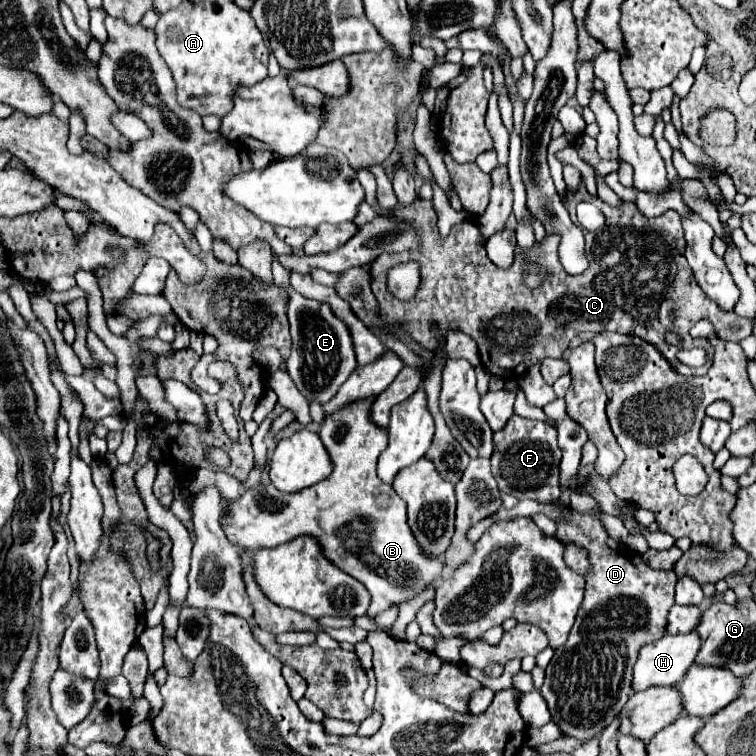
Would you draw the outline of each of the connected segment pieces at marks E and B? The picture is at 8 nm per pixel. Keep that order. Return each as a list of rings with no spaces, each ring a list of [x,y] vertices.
[[[289,292],[287,318],[291,324],[291,356],[287,358],[287,372],[297,384],[299,392],[311,402],[325,404],[335,396],[335,390],[349,378],[349,374],[357,368],[355,348],[351,340],[351,332],[343,320],[339,320],[329,304],[321,304],[317,300],[309,300],[299,292]]]
[[[355,402],[327,416],[321,424],[321,440],[333,464],[329,478],[299,494],[283,494],[271,484],[249,488],[227,504],[221,526],[229,542],[237,544],[241,552],[277,548],[297,536],[313,536],[337,568],[369,590],[369,618],[375,618],[377,612],[415,598],[427,584],[441,576],[443,562],[421,552],[407,526],[405,502],[375,472],[377,458],[387,448],[387,430],[371,422],[371,402]]]

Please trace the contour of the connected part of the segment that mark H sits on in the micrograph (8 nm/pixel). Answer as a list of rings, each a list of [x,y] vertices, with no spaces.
[[[695,632],[663,636],[657,642],[651,642],[641,648],[633,672],[633,690],[647,690],[651,686],[673,686],[683,680],[683,674],[693,664],[693,658],[699,652],[699,636]]]

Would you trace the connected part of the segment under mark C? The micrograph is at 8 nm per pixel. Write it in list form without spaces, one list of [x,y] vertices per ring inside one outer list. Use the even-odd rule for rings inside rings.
[[[581,186],[581,190],[577,192],[575,198],[577,200],[591,200],[591,204],[601,208],[601,212],[605,214],[603,230],[583,232],[585,234],[585,256],[589,258],[591,266],[583,274],[577,274],[577,276],[567,274],[559,262],[559,254],[557,254],[559,242],[561,242],[559,236],[547,236],[543,246],[535,244],[527,252],[521,252],[517,248],[515,250],[515,264],[509,270],[501,270],[483,252],[479,228],[471,220],[455,224],[451,228],[451,234],[443,240],[439,236],[439,230],[437,230],[437,214],[435,214],[431,202],[419,200],[413,206],[397,206],[393,210],[393,216],[413,222],[413,226],[419,232],[419,246],[415,250],[405,250],[403,254],[383,254],[379,260],[373,262],[371,286],[373,286],[373,294],[377,298],[377,304],[379,304],[379,318],[391,330],[399,330],[403,326],[403,330],[409,332],[409,336],[429,352],[437,350],[439,342],[447,338],[447,330],[459,330],[477,342],[483,366],[493,376],[499,376],[503,380],[519,380],[531,364],[537,364],[543,358],[561,358],[563,352],[567,350],[571,338],[581,334],[581,332],[595,332],[595,334],[619,332],[619,334],[639,336],[641,340],[655,344],[655,348],[667,358],[667,362],[671,362],[677,356],[679,346],[667,344],[665,334],[669,330],[679,334],[681,348],[689,350],[689,348],[701,346],[709,352],[707,338],[691,338],[691,334],[689,334],[689,330],[695,322],[709,320],[715,326],[717,338],[721,338],[721,340],[725,340],[725,332],[731,330],[733,326],[751,326],[751,322],[739,318],[737,314],[733,314],[733,312],[727,314],[727,312],[719,310],[719,306],[715,306],[715,300],[709,300],[707,294],[703,294],[701,286],[695,282],[693,270],[683,256],[687,244],[683,238],[681,218],[675,216],[675,210],[667,210],[665,214],[661,214],[657,218],[643,218],[643,214],[637,210],[635,204],[623,204],[623,208],[611,208],[603,200],[589,196],[585,186]],[[525,258],[529,258],[533,262],[545,262],[545,266],[547,266],[547,280],[539,288],[531,290],[523,282],[523,268],[521,266],[523,266]],[[407,260],[415,260],[419,264],[421,284],[419,284],[413,300],[397,300],[387,290],[387,284],[379,284],[379,282],[387,282],[387,272],[393,266],[403,264]]]

